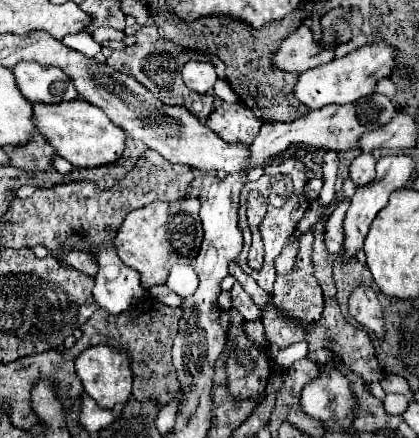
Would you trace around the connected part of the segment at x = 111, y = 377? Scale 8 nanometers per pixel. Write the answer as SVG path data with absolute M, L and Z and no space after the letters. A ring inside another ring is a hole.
M98 344L98 346L86 348L76 358L76 374L82 380L84 392L88 396L92 396L96 400L96 404L102 408L114 408L116 404L124 404L130 398L132 362L130 362L130 354L124 348L108 346L108 344Z

